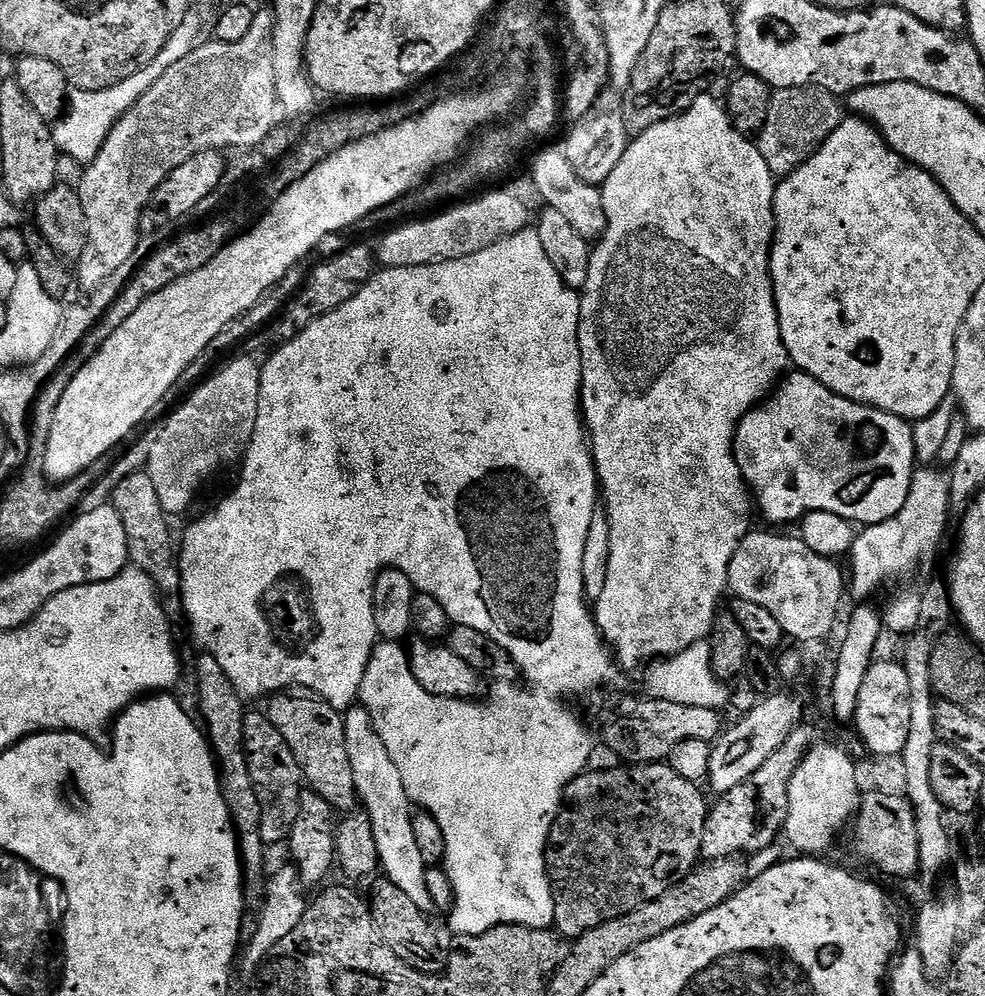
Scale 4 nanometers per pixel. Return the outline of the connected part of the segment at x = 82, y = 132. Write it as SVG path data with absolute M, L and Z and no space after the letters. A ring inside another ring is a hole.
M185 27L176 31L166 46L161 50L154 62L150 66L139 71L138 74L124 79L122 82L115 84L114 87L108 87L102 91L82 91L73 89L69 93L69 105L64 116L53 125L53 136L55 138L56 147L61 153L72 159L87 164L92 161L98 154L102 145L105 144L106 138L109 136L110 130L113 129L117 121L124 115L126 110L134 106L134 102L138 100L159 78L170 70L174 63L180 62L182 58L186 58L200 42L195 32Z

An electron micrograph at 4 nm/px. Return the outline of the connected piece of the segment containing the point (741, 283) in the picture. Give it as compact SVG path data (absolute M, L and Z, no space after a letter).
M701 94L681 116L650 126L650 130L629 143L626 154L622 154L622 162L618 162L614 174L610 174L602 186L606 230L592 248L590 274L580 292L580 410L592 449L592 463L596 465L602 506L607 510L610 522L610 570L606 573L602 598L594 602L594 619L621 669L676 656L699 640L711 637L712 627L721 611L720 599L728 592L730 558L734 558L742 538L754 528L754 497L736 461L736 428L740 419L777 387L778 381L790 368L788 351L780 333L770 270L772 235L776 232L774 194L778 180L772 175L770 166L766 166L766 158L762 158L759 147L749 137L734 130L727 107L714 97Z

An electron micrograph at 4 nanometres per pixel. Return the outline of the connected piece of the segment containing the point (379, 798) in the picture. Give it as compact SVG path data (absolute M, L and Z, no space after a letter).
M353 706L343 713L346 730L346 754L350 754L350 770L354 770L354 786L362 811L370 818L374 830L374 842L378 846L378 858L383 875L398 890L410 894L414 906L426 913L433 911L430 890L426 890L426 874L428 868L422 862L422 854L418 851L418 841L414 839L414 822L412 813L414 805L406 794L406 786L402 786L402 774L398 774L398 766L394 766L394 758L390 758L390 750L386 750L386 742L378 734L374 726L374 718L363 706Z

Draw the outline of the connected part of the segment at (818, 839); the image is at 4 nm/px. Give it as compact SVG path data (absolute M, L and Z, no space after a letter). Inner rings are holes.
M813 743L808 753L804 756L804 761L794 770L794 778L790 778L788 783L788 819L784 822L783 835L788 836L788 840L797 848L797 853L808 858L816 858L821 854L828 854L832 848L832 843L836 840L836 835L840 831L849 827L850 821L855 817L856 810L860 806L861 792L857 783L854 782L854 770L857 761L851 759L840 748L835 748L832 744Z

